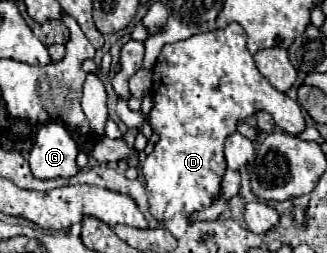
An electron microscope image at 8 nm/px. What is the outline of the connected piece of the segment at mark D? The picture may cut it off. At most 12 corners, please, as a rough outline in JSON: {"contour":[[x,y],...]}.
{"contour":[[239,24],[165,44],[143,160],[149,212],[219,198],[223,142],[259,110],[305,130]]}

